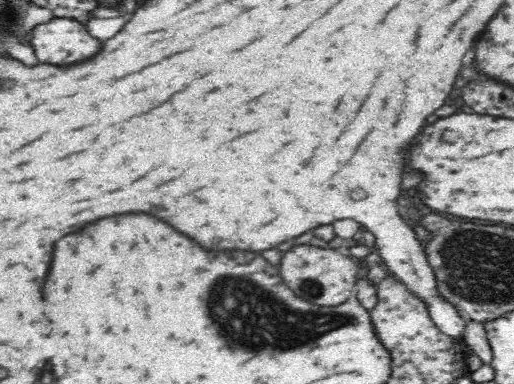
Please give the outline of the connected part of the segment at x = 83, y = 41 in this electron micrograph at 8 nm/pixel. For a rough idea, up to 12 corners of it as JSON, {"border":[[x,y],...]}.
{"border":[[78,20],[34,26],[40,62],[66,66],[94,56],[100,42]]}

